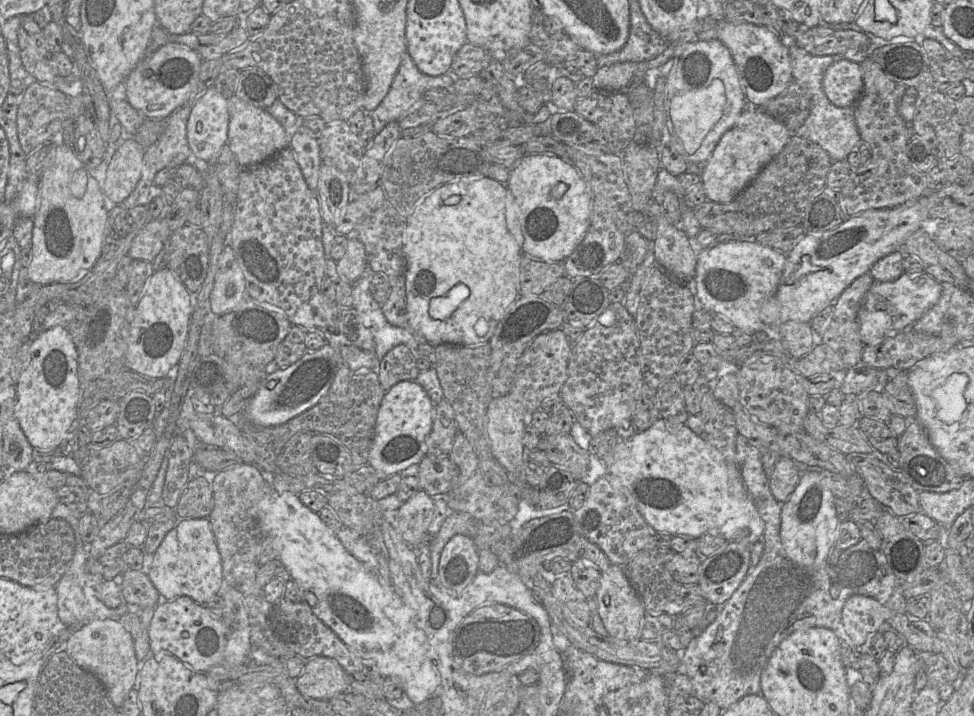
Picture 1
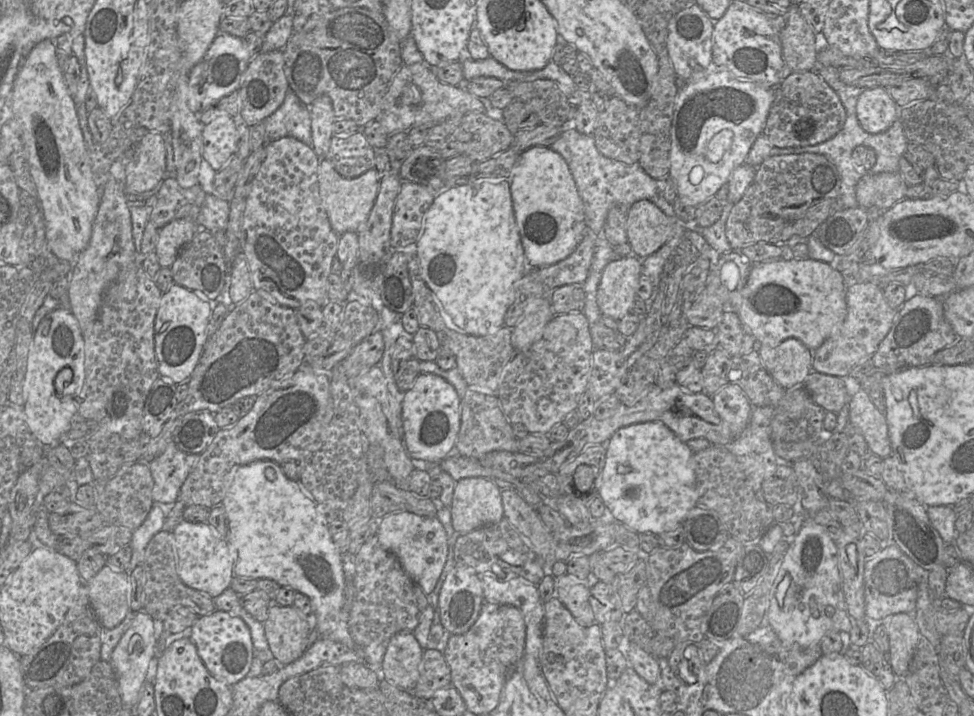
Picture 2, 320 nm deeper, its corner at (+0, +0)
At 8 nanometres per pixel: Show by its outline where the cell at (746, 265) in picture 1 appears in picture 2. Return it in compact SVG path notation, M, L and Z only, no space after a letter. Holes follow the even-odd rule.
M810 258L752 264L745 285L732 295L731 311L737 314L759 345L775 347L785 339L796 338L814 351L845 319L847 287L844 277L833 265Z

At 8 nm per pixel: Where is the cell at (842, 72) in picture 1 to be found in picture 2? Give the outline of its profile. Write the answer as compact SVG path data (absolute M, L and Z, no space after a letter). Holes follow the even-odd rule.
M883 87L864 89L856 103L860 126L870 134L886 131L897 119L900 108Z

